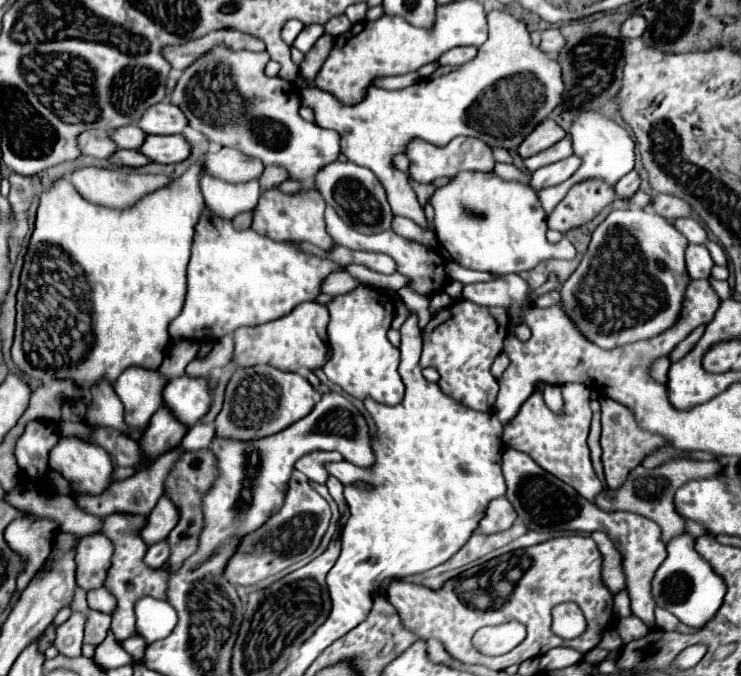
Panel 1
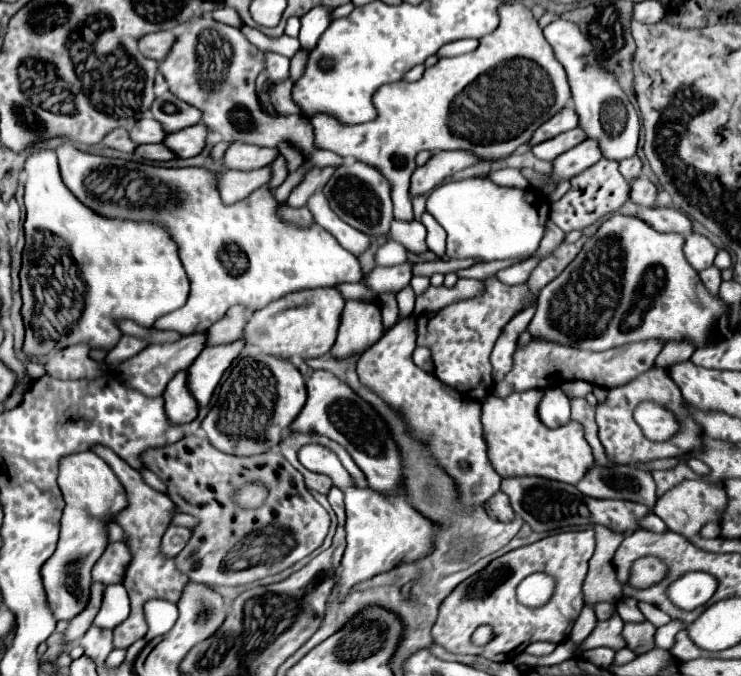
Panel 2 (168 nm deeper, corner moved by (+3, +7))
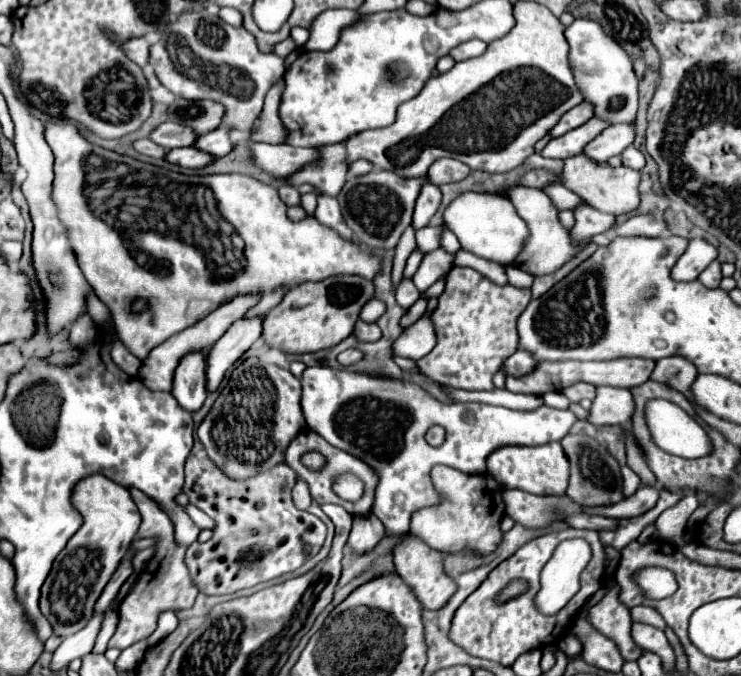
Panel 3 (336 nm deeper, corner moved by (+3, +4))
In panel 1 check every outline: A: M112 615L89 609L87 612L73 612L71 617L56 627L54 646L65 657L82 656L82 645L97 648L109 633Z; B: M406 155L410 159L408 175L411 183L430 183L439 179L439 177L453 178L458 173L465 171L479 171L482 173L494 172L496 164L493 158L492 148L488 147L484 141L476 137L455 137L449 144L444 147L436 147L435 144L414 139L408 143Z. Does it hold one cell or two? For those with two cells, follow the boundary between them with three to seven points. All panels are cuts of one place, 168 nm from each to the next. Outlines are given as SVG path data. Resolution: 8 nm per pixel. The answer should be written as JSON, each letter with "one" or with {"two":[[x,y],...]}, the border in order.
{"A":{"two":[[87,612],[83,629],[84,643]]},"B":"one"}

